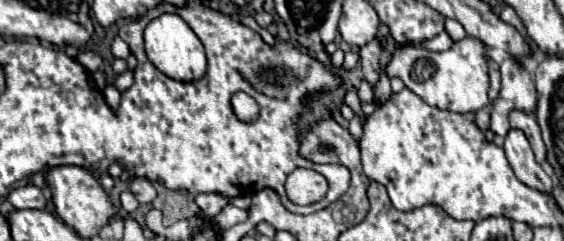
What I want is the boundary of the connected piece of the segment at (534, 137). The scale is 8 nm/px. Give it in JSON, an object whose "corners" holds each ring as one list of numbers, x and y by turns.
{"corners":[[511,112,509,114,509,120,511,120,511,128,519,128,525,132,531,148,533,148,533,154,535,154,535,160,541,164,545,160,545,144,541,140,541,130,537,126,537,118,533,114,527,114,527,112]]}

